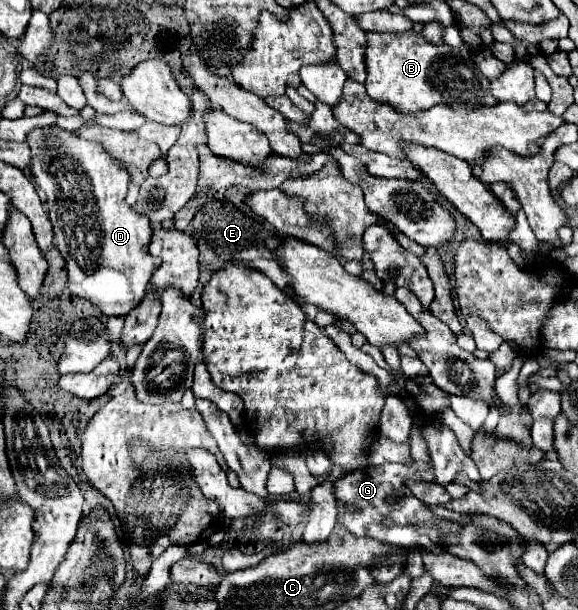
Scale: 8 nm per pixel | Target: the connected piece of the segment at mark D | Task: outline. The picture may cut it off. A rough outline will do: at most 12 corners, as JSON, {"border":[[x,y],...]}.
{"border":[[57,124],[27,134],[69,290],[129,314],[159,258],[129,170]]}

